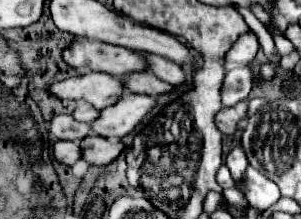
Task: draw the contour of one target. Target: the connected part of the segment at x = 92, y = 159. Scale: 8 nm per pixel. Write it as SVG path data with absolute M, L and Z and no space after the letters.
M99 135L81 139L81 151L83 151L81 157L89 165L107 165L121 153L121 149L123 149L121 143L111 143Z

